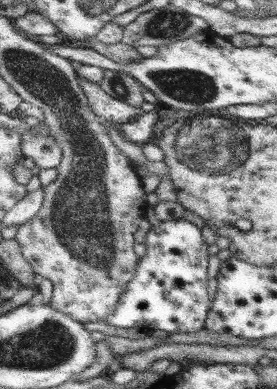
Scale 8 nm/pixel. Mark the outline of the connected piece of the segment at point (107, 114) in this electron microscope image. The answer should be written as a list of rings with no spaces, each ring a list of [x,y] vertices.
[[[78,77],[79,87],[87,100],[88,108],[102,121],[110,121],[124,124],[128,121],[138,119],[143,111],[138,107],[131,107],[118,99],[109,97],[100,89],[99,83],[90,83],[86,79]]]

